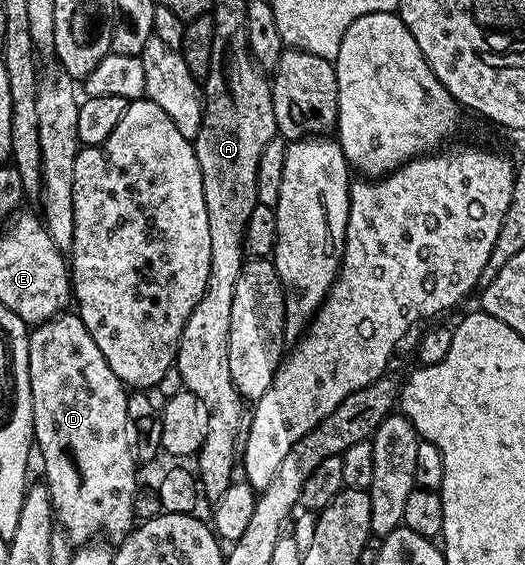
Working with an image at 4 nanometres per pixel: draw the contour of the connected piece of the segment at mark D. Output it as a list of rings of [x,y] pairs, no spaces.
[[[59,313],[29,332],[28,381],[32,393],[34,443],[42,454],[46,470],[44,482],[50,490],[56,523],[65,531],[71,544],[86,545],[95,538],[98,527],[110,535],[125,537],[135,526],[134,498],[138,495],[140,464],[134,456],[134,440],[128,421],[128,388],[119,381],[100,353],[92,333],[77,313]]]

